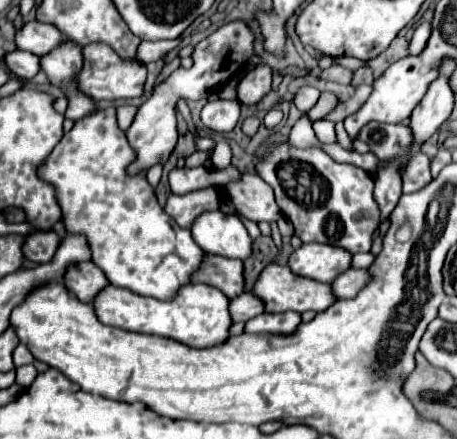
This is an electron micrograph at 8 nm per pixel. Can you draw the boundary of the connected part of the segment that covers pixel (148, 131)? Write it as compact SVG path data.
M229 22L221 26L217 32L201 40L193 50L193 68L183 70L177 68L163 84L159 84L153 96L139 108L131 128L125 132L131 148L135 150L135 160L127 166L127 174L141 174L153 168L155 164L165 164L177 146L177 124L175 124L175 102L179 98L185 100L201 100L219 90L241 66L245 66L245 58L253 54L253 32L245 22Z

